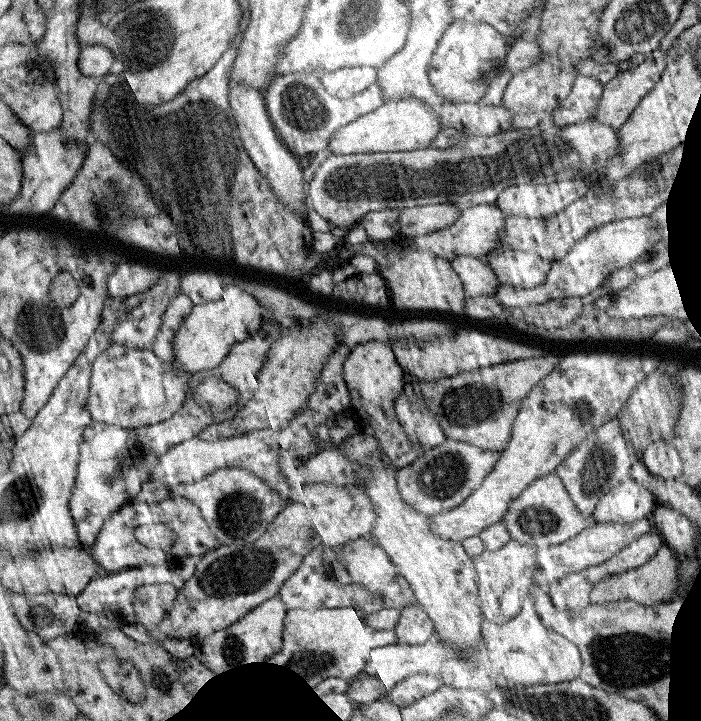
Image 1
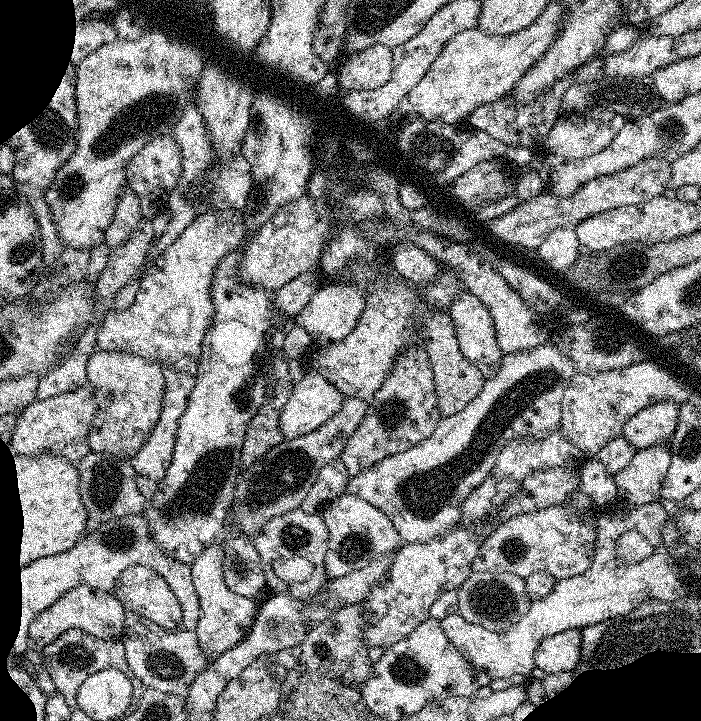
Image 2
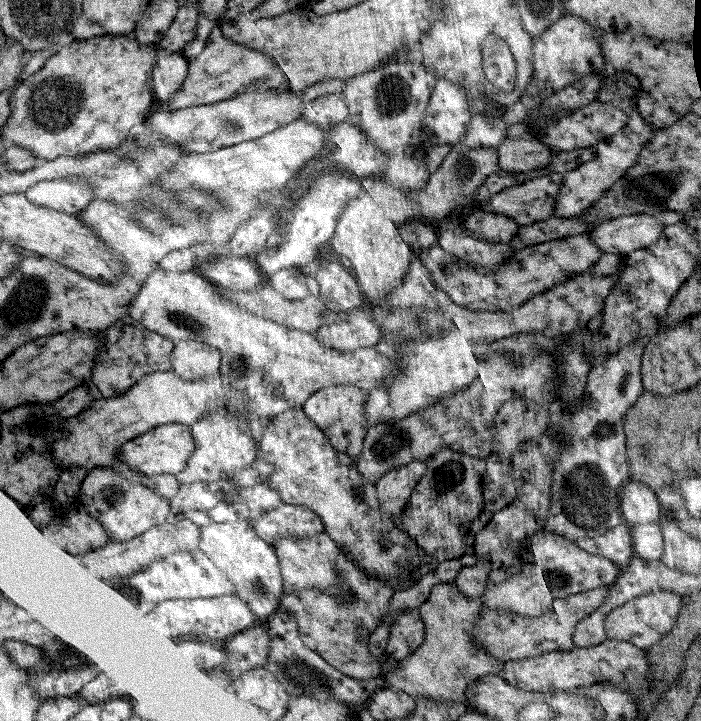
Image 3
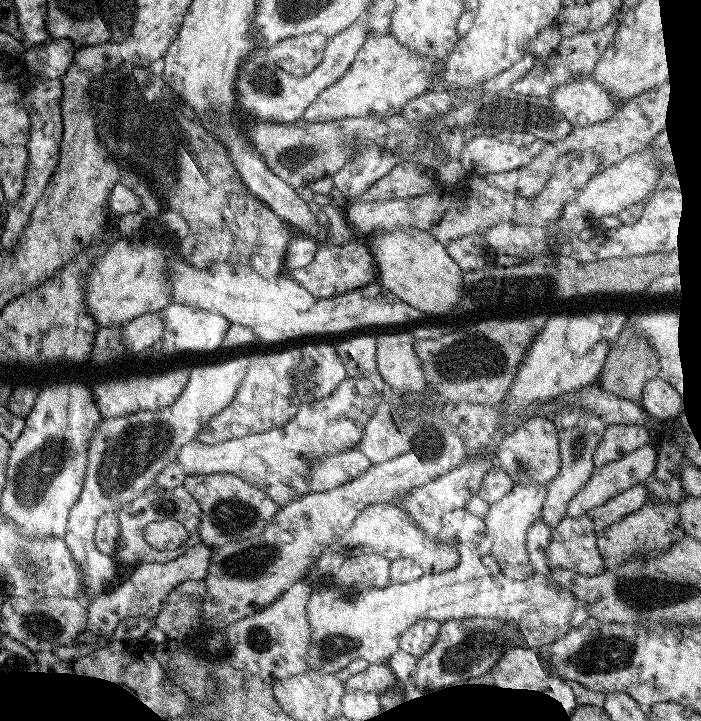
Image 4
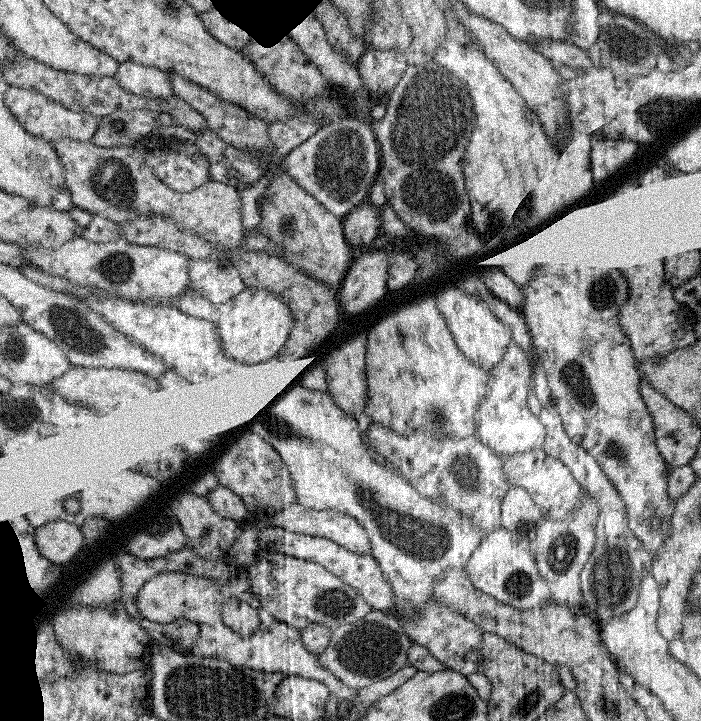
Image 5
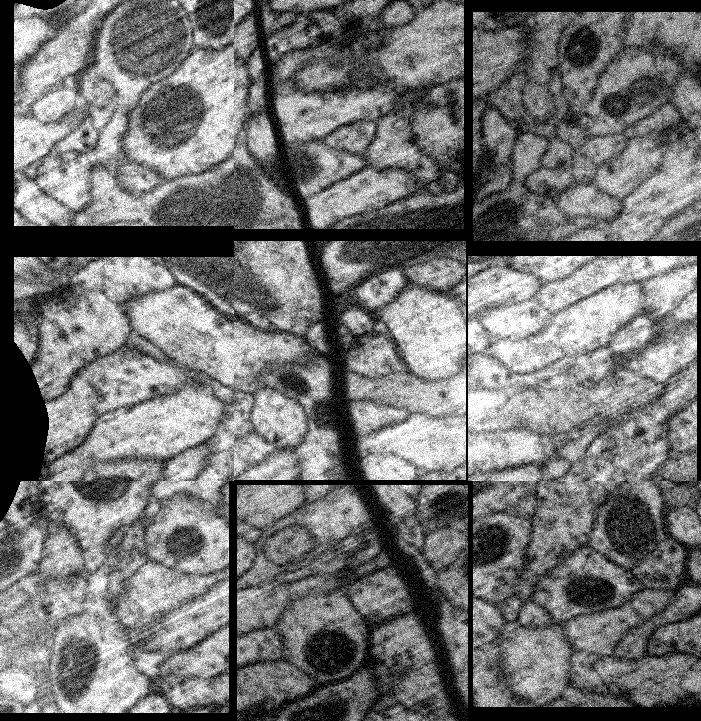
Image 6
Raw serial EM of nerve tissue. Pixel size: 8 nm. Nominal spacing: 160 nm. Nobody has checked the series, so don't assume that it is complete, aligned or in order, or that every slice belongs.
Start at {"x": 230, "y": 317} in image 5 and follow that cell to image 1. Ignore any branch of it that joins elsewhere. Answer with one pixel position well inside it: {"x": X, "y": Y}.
{"x": 430, "y": 301}

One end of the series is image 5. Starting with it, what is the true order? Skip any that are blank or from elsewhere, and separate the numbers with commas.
5, 2, 4, 1, 6, 3

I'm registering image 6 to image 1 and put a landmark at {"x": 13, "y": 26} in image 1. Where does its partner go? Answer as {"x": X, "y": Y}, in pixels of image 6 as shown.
{"x": 73, "y": 136}

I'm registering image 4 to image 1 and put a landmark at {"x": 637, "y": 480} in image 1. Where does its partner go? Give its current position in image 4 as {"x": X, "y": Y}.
{"x": 630, "y": 418}

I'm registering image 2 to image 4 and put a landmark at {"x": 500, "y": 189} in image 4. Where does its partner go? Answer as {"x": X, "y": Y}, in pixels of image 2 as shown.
{"x": 581, "y": 174}

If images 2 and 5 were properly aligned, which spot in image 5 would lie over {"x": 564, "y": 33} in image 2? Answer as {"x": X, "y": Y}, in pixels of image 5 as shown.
{"x": 191, "y": 60}

